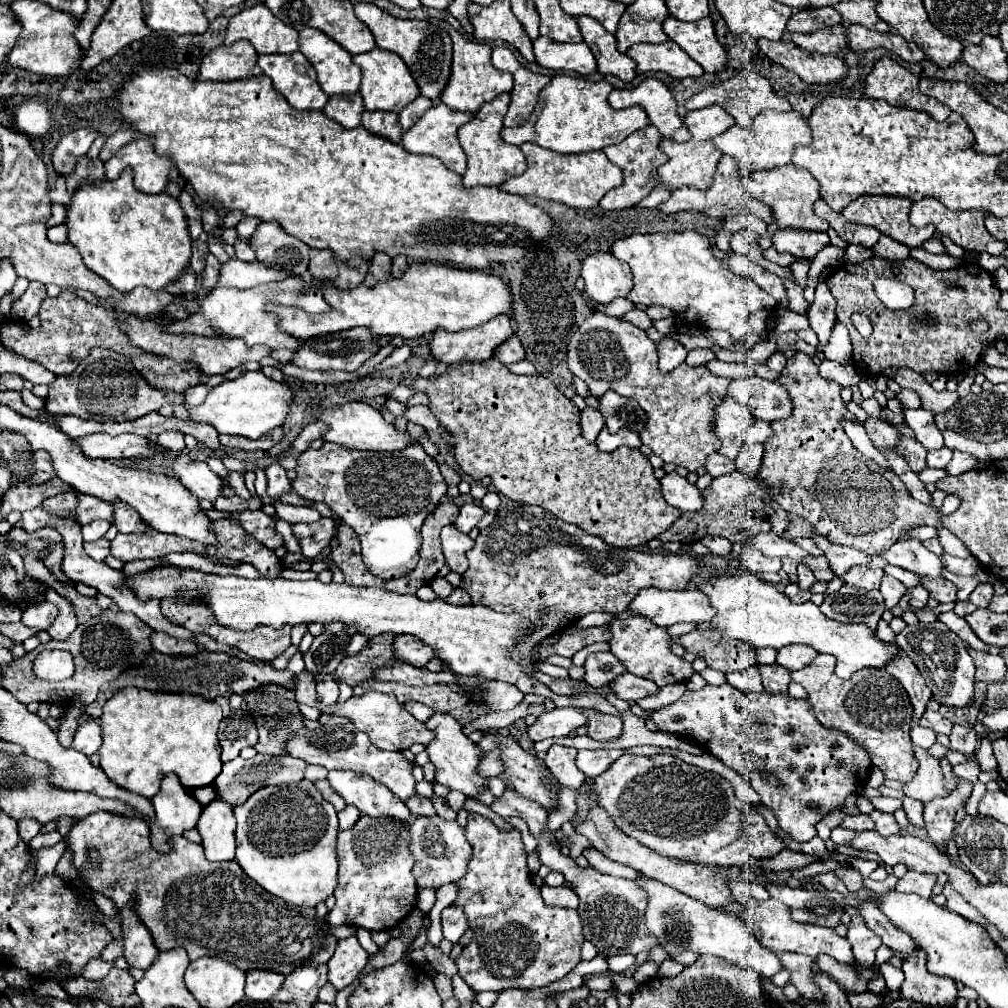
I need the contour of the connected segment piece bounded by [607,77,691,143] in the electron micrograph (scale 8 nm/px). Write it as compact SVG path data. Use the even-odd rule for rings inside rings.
M645 79L635 89L613 89L609 93L609 105L613 109L627 109L627 107L643 107L649 115L651 125L659 129L659 133L667 139L673 139L677 143L685 143L691 135L683 127L683 121L677 113L677 103L667 89L667 85L659 79Z

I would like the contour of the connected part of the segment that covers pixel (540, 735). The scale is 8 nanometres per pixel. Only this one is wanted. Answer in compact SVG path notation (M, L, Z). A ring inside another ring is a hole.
M563 707L545 711L529 729L527 735L533 741L543 741L547 737L567 737L579 725L585 725L587 719L577 707Z

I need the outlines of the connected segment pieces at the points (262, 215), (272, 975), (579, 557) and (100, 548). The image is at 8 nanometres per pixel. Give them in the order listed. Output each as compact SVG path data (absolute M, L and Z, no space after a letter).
M137 67L133 77L125 81L125 85L115 93L115 103L117 107L109 111L111 121L121 121L133 131L139 131L147 137L153 139L155 153L161 157L169 157L179 175L195 189L195 193L201 197L205 207L217 207L223 209L225 213L231 211L241 211L245 217L257 217L261 221L277 221L285 233L301 239L305 245L311 249L329 249L337 261L351 259L355 255L365 257L365 261L371 261L373 253L381 251L387 253L389 257L397 255L407 255L413 257L419 263L441 263L441 265L455 265L455 267L465 267L465 269L489 269L491 263L505 263L505 261L519 261L521 257L527 255L535 243L549 239L551 231L551 217L537 209L533 203L529 203L523 197L509 195L497 187L465 187L461 175L449 171L439 159L429 157L429 155L411 155L407 153L401 145L391 143L389 139L381 139L379 135L369 133L365 127L357 129L345 129L339 123L327 119L323 111L297 111L293 109L283 95L275 93L271 87L271 81L265 75L251 77L251 79L241 79L241 81L203 81L203 79L189 79L177 69L147 69L147 67Z
M247 971L247 985L245 985L245 997L251 1001L263 1001L269 1003L275 993L281 989L285 981L285 975L275 971Z
M501 497L501 507L495 513L495 521L479 533L479 537L475 539L475 547L467 551L467 557L469 569L463 573L459 587L471 595L473 605L491 607L497 613L517 613L533 623L533 629L523 635L523 639L517 639L517 647L523 655L529 655L535 643L539 643L541 639L569 627L587 613L623 613L627 609L627 603L631 603L633 595L643 587L685 589L691 583L693 573L699 565L687 553L645 553L607 545L601 537L589 535L577 525L561 521L543 507L517 505L515 501L509 501L505 497Z
M99 539L99 541L93 541L93 543L85 543L85 553L89 557L93 557L95 561L103 561L109 555L109 541Z

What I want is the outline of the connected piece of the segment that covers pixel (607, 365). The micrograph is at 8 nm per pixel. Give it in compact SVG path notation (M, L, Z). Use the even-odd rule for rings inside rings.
M593 311L567 343L567 367L575 377L587 383L591 395L599 397L603 391L613 389L619 395L635 399L647 414L645 428L639 433L642 444L665 463L697 471L705 465L707 455L719 451L721 441L715 439L713 433L713 403L727 397L731 379L713 375L705 365L689 367L687 363L681 363L671 373L661 373L655 343L643 329L629 321Z

